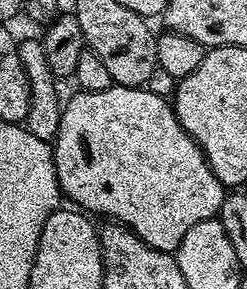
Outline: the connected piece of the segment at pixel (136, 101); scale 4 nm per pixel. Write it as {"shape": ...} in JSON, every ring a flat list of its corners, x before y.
{"shape":[[114,85,102,91,78,90,76,94,70,99,68,96,62,106,57,137,51,144,62,196,74,199,74,204,86,213,106,215,106,220,129,228,155,249,176,252,191,225,199,225,199,221,220,212,227,189,215,177,199,145,179,125,172,102,145,87]]}

